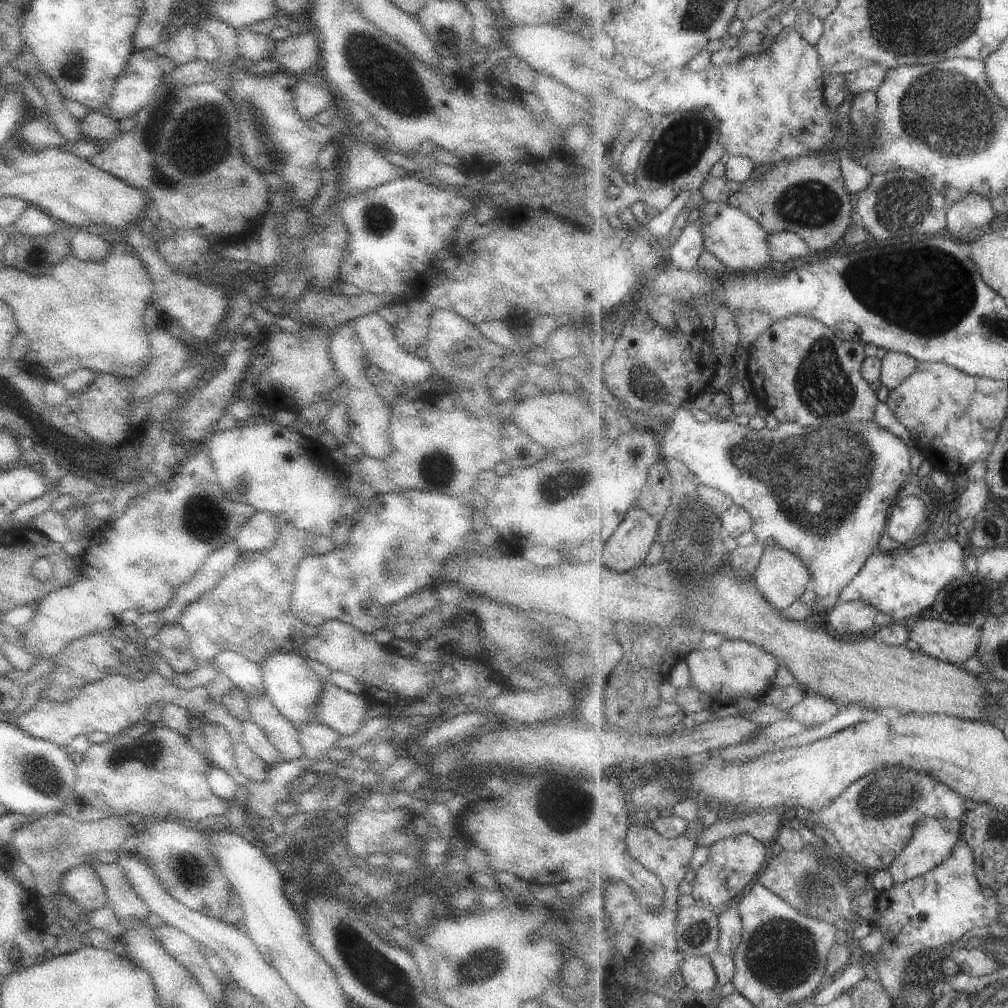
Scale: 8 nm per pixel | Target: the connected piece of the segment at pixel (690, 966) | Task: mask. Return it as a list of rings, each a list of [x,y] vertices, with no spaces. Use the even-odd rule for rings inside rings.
[[[687,957],[682,964],[682,972],[692,991],[718,993],[720,982],[718,982],[718,973],[710,957]]]

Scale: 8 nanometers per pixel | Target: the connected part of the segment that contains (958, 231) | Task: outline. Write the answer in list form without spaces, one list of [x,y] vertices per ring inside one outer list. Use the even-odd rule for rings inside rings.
[[[968,194],[960,202],[950,207],[949,224],[950,230],[964,242],[962,234],[968,234],[976,228],[989,228],[994,223],[997,210],[990,198],[981,194]]]

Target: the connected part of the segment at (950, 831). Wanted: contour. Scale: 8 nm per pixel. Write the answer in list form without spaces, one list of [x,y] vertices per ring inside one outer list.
[[[926,818],[914,832],[914,838],[910,845],[904,849],[902,854],[896,859],[896,862],[892,863],[889,868],[894,880],[897,883],[906,882],[913,878],[928,874],[930,870],[938,868],[940,864],[946,862],[952,854],[954,854],[954,848],[958,844],[958,840],[963,838],[963,829],[965,826],[960,822],[960,819],[951,818]]]

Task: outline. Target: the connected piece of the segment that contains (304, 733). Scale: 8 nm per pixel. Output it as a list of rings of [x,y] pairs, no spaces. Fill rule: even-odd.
[[[316,720],[304,726],[296,726],[296,730],[298,730],[300,744],[304,748],[304,754],[314,759],[327,758],[341,735],[337,730],[324,723],[320,724]]]

